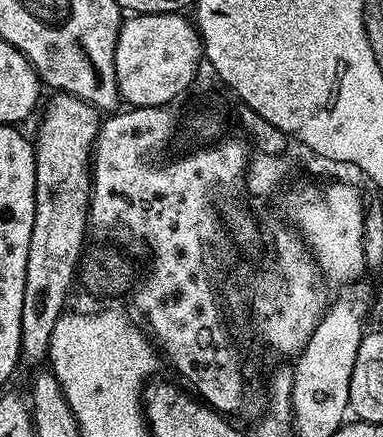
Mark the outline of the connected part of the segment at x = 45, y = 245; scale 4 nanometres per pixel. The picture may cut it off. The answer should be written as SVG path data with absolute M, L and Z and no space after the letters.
M58 92L52 93L50 96L52 97L51 103L48 104L47 111L43 114L43 123L39 126L39 139L36 137L33 142L35 148L35 223L33 224L33 236L29 236L29 260L25 268L25 304L21 304L20 363L23 366L35 366L44 360L46 354L48 357L53 344L56 322L59 318L64 317L63 305L67 302L67 293L71 290L71 281L74 278L76 281L77 271L80 269L81 259L84 257L83 241L87 238L87 230L89 231L89 211L91 209L91 153L95 150L95 141L99 135L101 121L100 111L77 96Z

